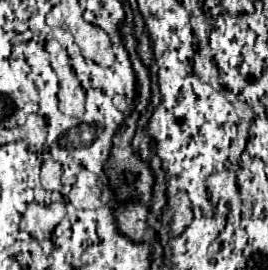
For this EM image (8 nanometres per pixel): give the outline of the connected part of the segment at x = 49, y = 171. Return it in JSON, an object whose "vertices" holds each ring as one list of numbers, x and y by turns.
{"vertices":[[52,159,44,161,43,169,41,169,42,187,59,191,62,188,61,175,62,169,57,162]]}

